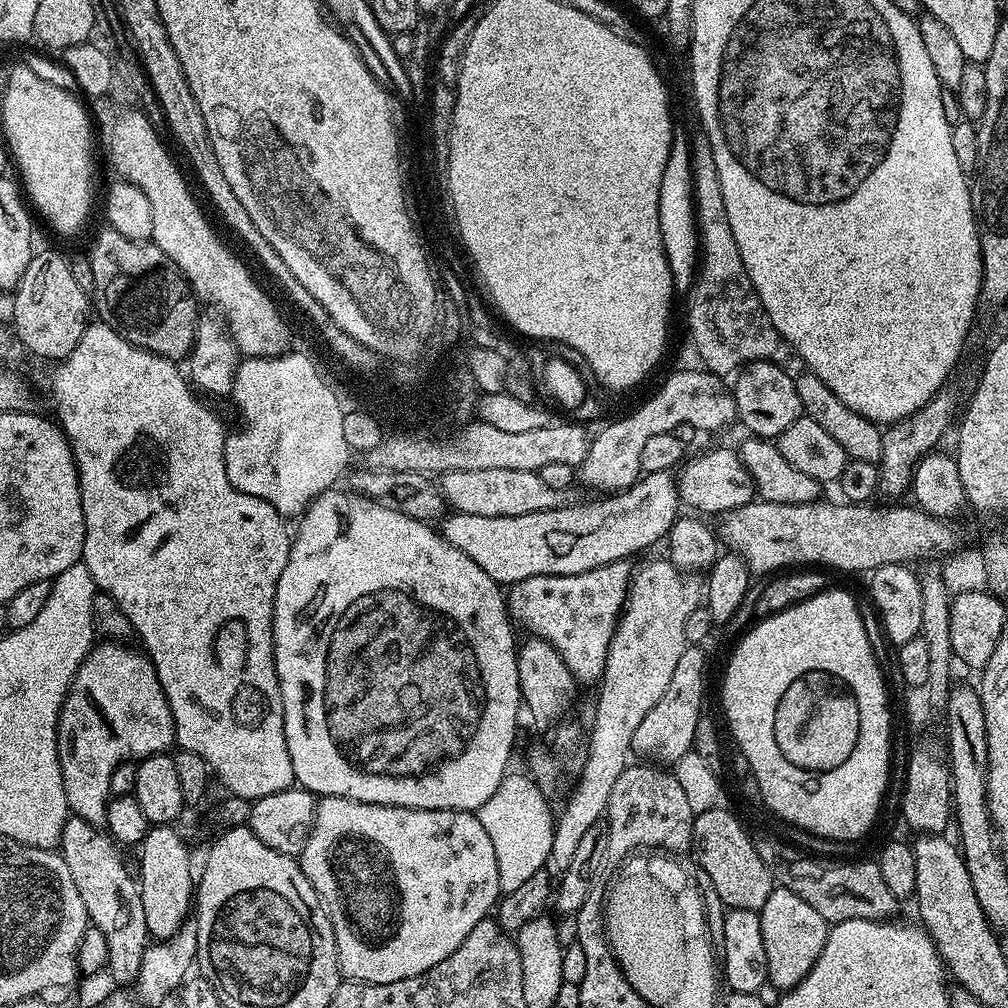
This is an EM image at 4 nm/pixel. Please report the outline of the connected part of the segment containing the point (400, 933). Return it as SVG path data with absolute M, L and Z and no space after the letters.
M322 796L315 801L312 833L308 835L298 863L319 894L320 901L327 908L329 918L332 919L341 977L358 980L362 984L398 982L414 978L430 970L430 966L438 966L442 958L450 958L450 954L454 954L454 950L462 946L466 934L470 934L470 930L474 930L478 922L489 919L490 913L497 907L502 896L498 882L498 858L494 858L494 846L490 843L490 837L486 835L486 829L482 827L479 815L470 812L455 812L441 808L400 808L397 804L367 804L361 800L341 796Z

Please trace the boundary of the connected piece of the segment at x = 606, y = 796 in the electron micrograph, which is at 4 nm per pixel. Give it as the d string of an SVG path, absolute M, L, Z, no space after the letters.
M661 558L644 564L635 569L632 583L628 589L628 603L625 604L616 632L612 635L612 646L608 651L608 662L604 667L604 674L599 681L600 697L596 700L596 717L592 720L592 741L588 744L588 758L584 762L584 769L579 769L576 787L571 796L564 801L562 811L554 820L552 833L552 845L548 855L546 868L553 877L559 878L565 870L574 862L574 854L578 851L578 845L582 842L586 830L590 826L601 823L602 817L608 811L610 802L610 790L614 790L614 782L629 767L630 753L632 752L632 739L634 730L654 710L654 702L666 694L666 686L670 686L670 678L674 678L674 670L678 667L678 658L682 658L686 641L686 618L695 608L701 607L702 588L695 584L691 575L685 574L677 568L671 560Z

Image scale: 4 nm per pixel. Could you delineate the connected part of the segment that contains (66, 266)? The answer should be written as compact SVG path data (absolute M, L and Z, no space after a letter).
M37 251L16 283L14 295L12 324L16 327L17 338L44 360L65 360L76 349L90 323L90 296L74 282L71 263L56 252Z

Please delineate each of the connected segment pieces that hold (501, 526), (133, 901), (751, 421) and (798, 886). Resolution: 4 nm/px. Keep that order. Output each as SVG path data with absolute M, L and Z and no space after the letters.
M649 472L641 475L631 488L600 499L604 500L592 500L589 504L569 503L517 516L468 516L456 512L443 521L442 535L478 562L497 584L511 586L535 576L582 574L615 560L630 558L634 552L659 540L661 543L682 512L678 480L672 472Z
M72 816L64 821L58 851L70 870L70 878L74 878L74 886L78 886L78 894L86 906L91 927L102 930L106 938L106 968L112 972L117 985L124 986L127 980L135 981L140 974L142 954L150 943L150 935L139 883L133 873L132 876L128 873L127 866L120 858L120 850L107 831Z
M759 360L746 364L735 373L736 385L731 385L732 397L736 400L736 415L739 423L749 428L756 438L779 438L802 415L800 395L791 378L777 364Z
M780 840L755 841L758 858L767 866L768 873L779 887L790 890L810 902L818 914L829 925L841 924L847 920L883 920L887 921L896 912L898 901L890 894L882 870L875 859L852 860L849 864L827 864L816 856L799 856L788 844Z

